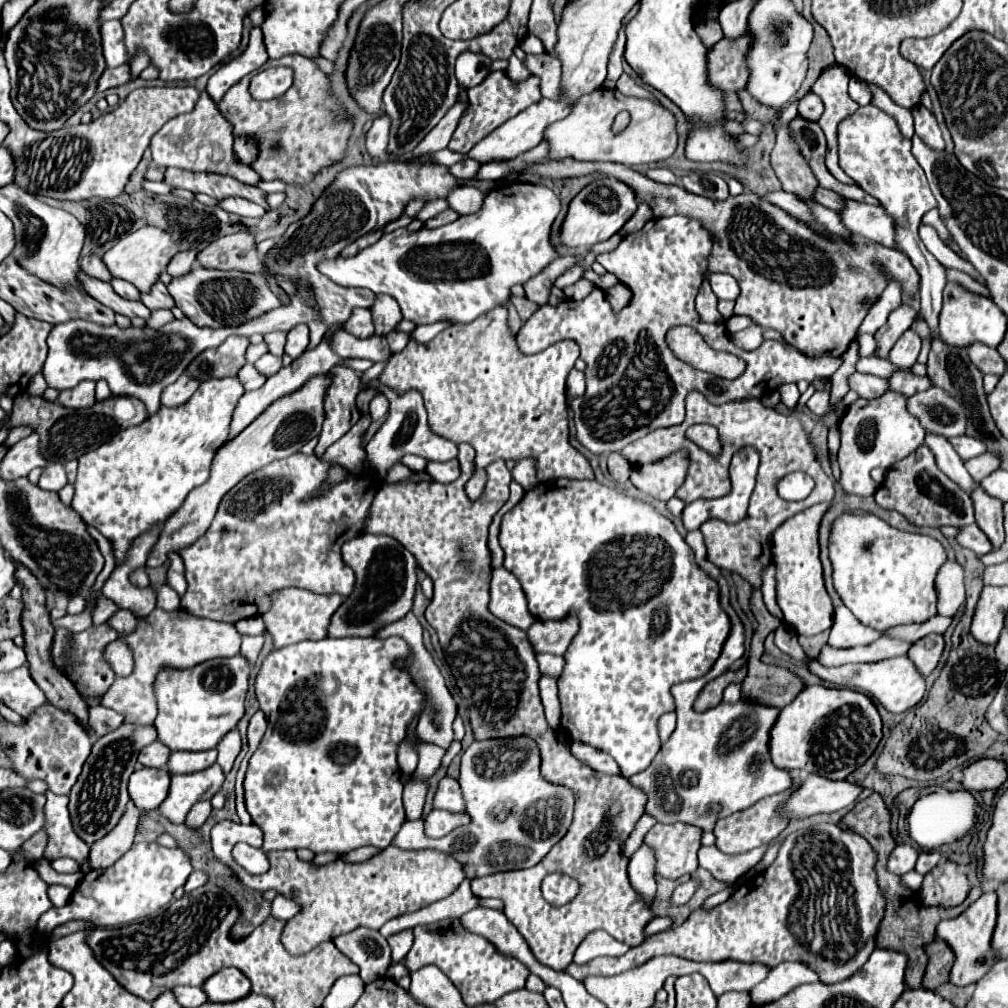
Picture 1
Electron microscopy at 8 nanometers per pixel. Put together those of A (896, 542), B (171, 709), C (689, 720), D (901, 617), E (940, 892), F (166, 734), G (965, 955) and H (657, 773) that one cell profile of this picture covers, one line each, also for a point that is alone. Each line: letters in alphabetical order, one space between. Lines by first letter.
A D
B F
C H
E
G

